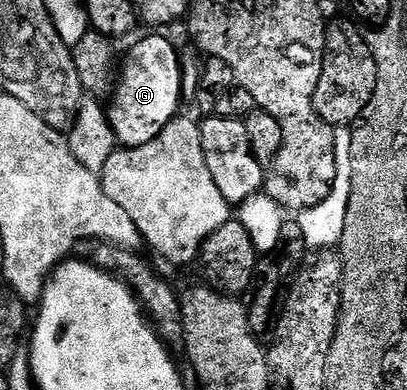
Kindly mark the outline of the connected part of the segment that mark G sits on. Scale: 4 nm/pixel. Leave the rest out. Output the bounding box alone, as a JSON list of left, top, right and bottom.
[108,33,183,148]

